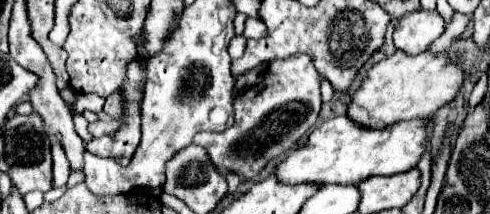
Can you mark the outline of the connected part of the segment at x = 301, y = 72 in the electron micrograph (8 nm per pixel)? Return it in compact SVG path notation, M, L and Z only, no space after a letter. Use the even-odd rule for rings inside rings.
M297 52L285 60L273 60L265 72L265 80L233 100L235 124L221 132L199 132L193 142L207 148L211 162L221 174L233 170L241 178L253 178L261 168L279 154L299 144L307 130L315 124L321 110L319 74L309 56Z

